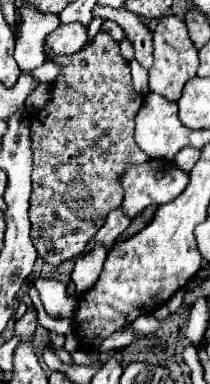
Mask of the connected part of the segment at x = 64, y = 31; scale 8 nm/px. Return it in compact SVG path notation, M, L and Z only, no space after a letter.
M79 22L71 24L59 24L57 30L53 30L47 36L45 42L45 52L55 52L55 54L75 54L87 44L87 26Z

